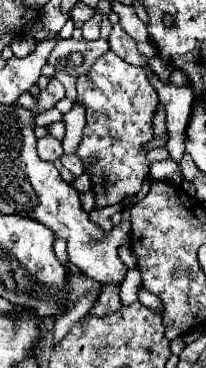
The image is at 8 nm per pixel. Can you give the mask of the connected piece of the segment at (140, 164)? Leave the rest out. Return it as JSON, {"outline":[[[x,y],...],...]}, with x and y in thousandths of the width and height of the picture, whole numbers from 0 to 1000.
{"outline":[[[529,136],[442,179],[422,207],[374,212],[374,277],[422,304],[374,424],[442,478],[461,565],[510,565],[675,522],[723,473],[704,391],[743,375],[743,315],[772,288],[772,261],[694,185],[617,174]]]}

